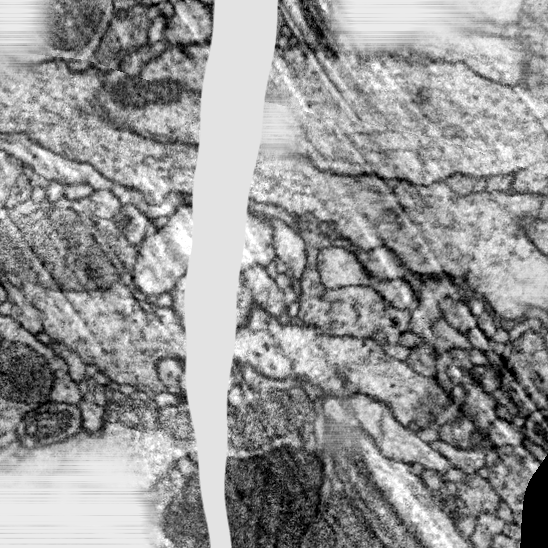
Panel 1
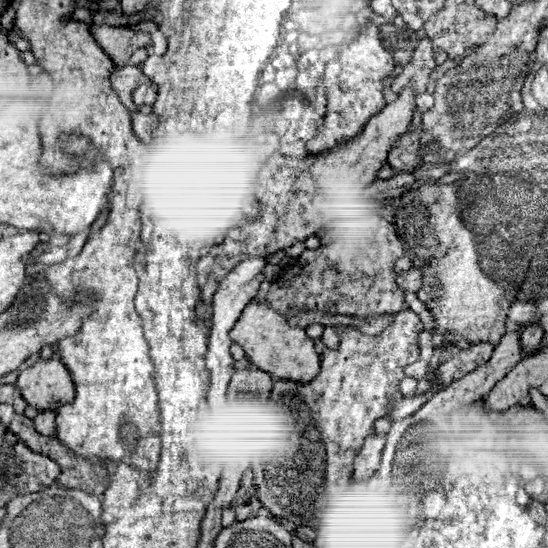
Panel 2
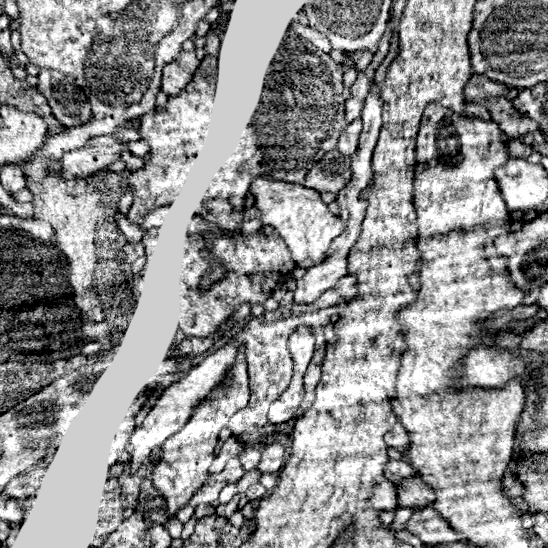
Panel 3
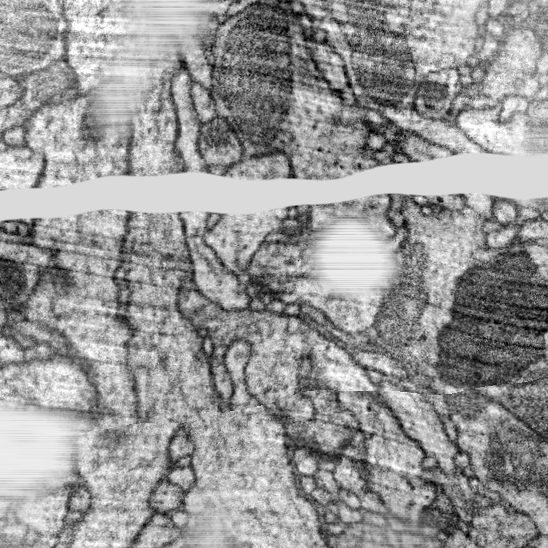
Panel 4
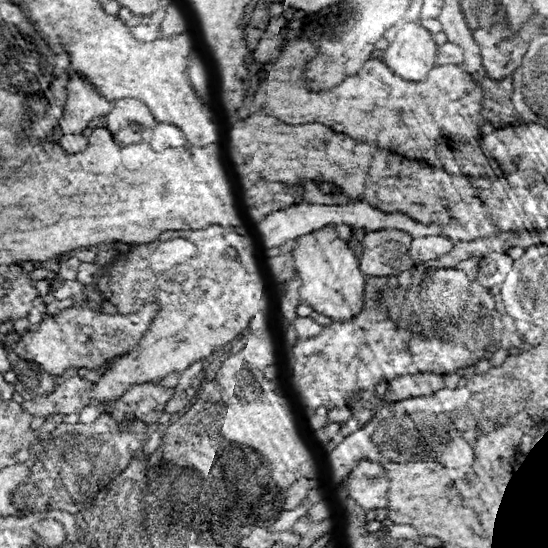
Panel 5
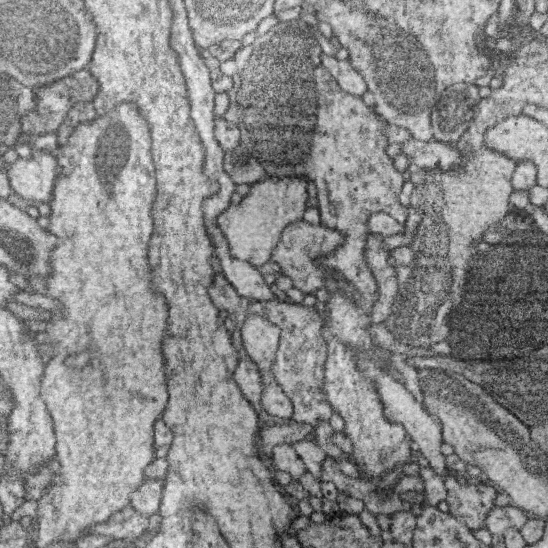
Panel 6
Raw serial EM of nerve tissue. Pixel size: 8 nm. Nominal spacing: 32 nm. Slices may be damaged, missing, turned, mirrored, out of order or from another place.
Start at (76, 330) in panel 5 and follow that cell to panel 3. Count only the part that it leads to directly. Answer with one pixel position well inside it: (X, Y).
(182, 468)

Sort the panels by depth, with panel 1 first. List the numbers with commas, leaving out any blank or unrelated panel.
1, 6, 3, 4, 2, 5

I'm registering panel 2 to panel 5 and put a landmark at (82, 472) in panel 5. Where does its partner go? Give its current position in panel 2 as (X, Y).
(482, 108)

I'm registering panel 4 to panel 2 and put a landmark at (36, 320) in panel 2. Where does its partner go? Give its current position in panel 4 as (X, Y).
(14, 266)

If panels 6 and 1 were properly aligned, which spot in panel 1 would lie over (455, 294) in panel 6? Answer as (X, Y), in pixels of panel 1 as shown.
(260, 454)

